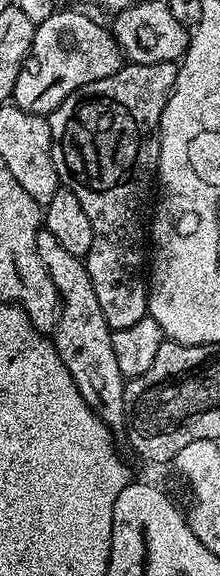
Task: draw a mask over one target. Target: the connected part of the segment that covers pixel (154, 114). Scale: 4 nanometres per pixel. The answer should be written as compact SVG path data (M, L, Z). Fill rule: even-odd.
M157 62L156 64L133 64L124 63L119 71L115 72L109 78L101 78L92 84L86 84L84 88L79 88L69 98L57 106L51 115L47 117L47 125L51 131L51 153L53 154L53 166L59 175L59 182L62 187L73 190L77 194L77 202L81 202L81 207L85 209L85 215L89 217L89 223L93 226L93 246L89 254L85 257L87 273L93 282L93 290L97 294L97 303L101 305L101 314L105 314L105 322L112 328L124 328L133 326L133 322L141 322L141 318L148 315L147 294L149 291L149 276L145 269L149 264L149 216L143 213L143 207L147 204L147 199L152 199L153 188L151 192L151 183L154 185L157 180L157 169L159 167L159 123L161 114L171 97L171 91L175 89L177 74L179 73L179 64L175 62Z

